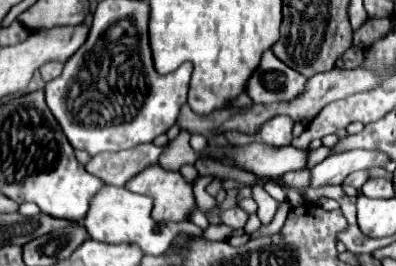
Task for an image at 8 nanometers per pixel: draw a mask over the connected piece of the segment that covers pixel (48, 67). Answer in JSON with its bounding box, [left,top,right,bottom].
[40,61,64,81]

